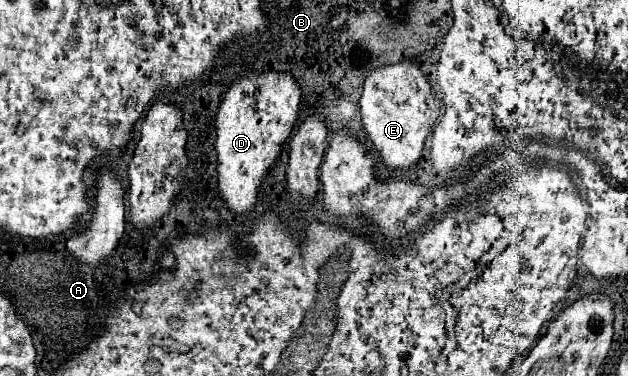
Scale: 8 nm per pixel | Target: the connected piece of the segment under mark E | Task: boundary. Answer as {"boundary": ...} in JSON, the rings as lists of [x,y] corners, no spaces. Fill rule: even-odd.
{"boundary":[[[398,62],[380,66],[368,74],[362,88],[360,112],[368,140],[384,164],[388,168],[410,168],[422,156],[424,140],[440,114],[440,102],[416,64]]]}

